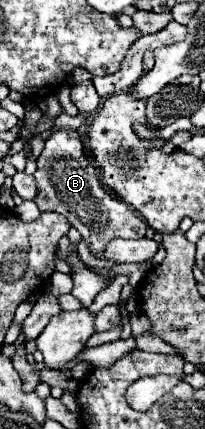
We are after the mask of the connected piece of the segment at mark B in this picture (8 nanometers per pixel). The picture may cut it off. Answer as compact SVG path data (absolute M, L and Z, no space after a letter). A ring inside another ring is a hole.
M60 129L52 133L40 157L36 159L36 197L40 213L62 213L72 227L76 227L90 247L96 259L104 259L104 249L112 239L140 239L146 233L146 221L118 195L106 189L100 181L100 175L92 161L88 159L82 143L84 135L76 129Z

